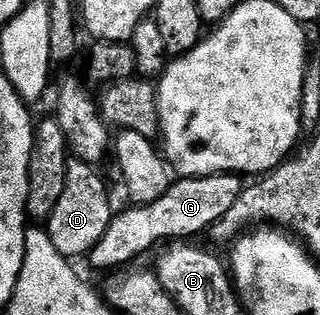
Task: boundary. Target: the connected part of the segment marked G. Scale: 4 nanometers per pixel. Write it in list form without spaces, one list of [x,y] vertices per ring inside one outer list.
[[[236,174],[189,176],[177,179],[175,182],[169,183],[166,194],[162,194],[154,203],[131,206],[132,208],[126,209],[125,212],[117,211],[113,215],[106,234],[102,234],[102,238],[98,240],[98,246],[92,248],[92,251],[88,253],[87,263],[92,263],[96,268],[120,268],[119,270],[124,270],[131,265],[128,264],[131,260],[146,255],[155,244],[180,242],[185,238],[196,238],[192,236],[198,235],[199,232],[207,233],[230,211],[230,206],[234,206],[234,202],[238,202],[238,198],[243,194],[245,187],[245,181]]]

